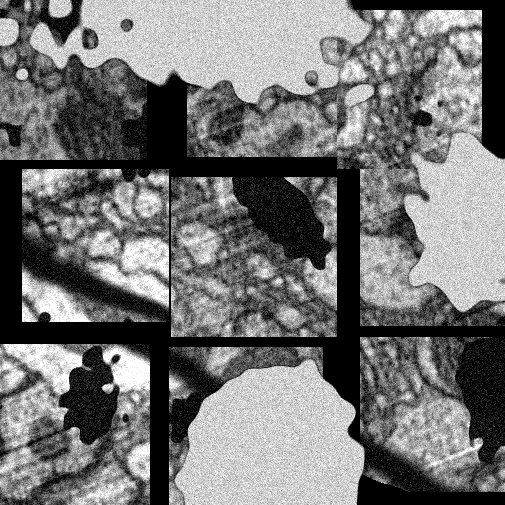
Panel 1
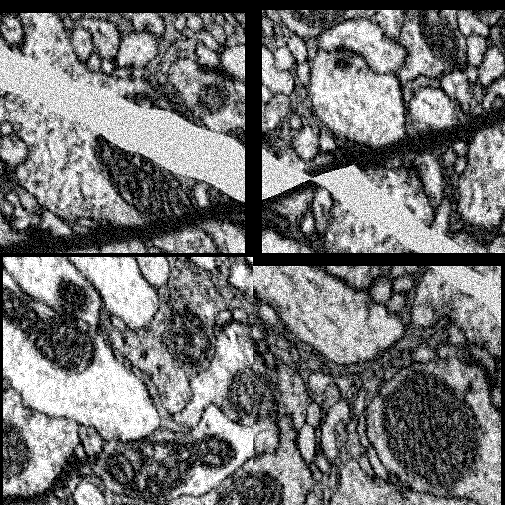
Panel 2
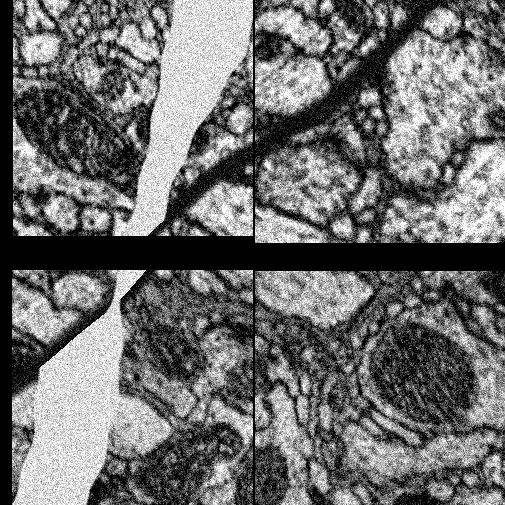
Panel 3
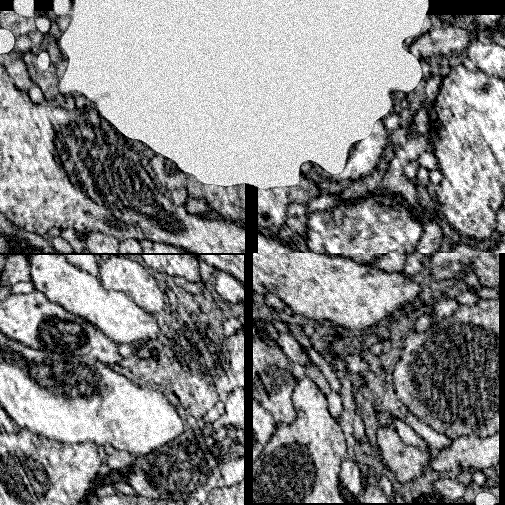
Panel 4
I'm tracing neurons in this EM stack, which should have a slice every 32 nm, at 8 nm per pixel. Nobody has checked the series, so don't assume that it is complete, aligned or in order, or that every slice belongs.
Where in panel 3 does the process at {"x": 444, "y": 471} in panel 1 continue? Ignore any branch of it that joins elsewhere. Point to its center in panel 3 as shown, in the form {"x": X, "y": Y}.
{"x": 382, "y": 461}

